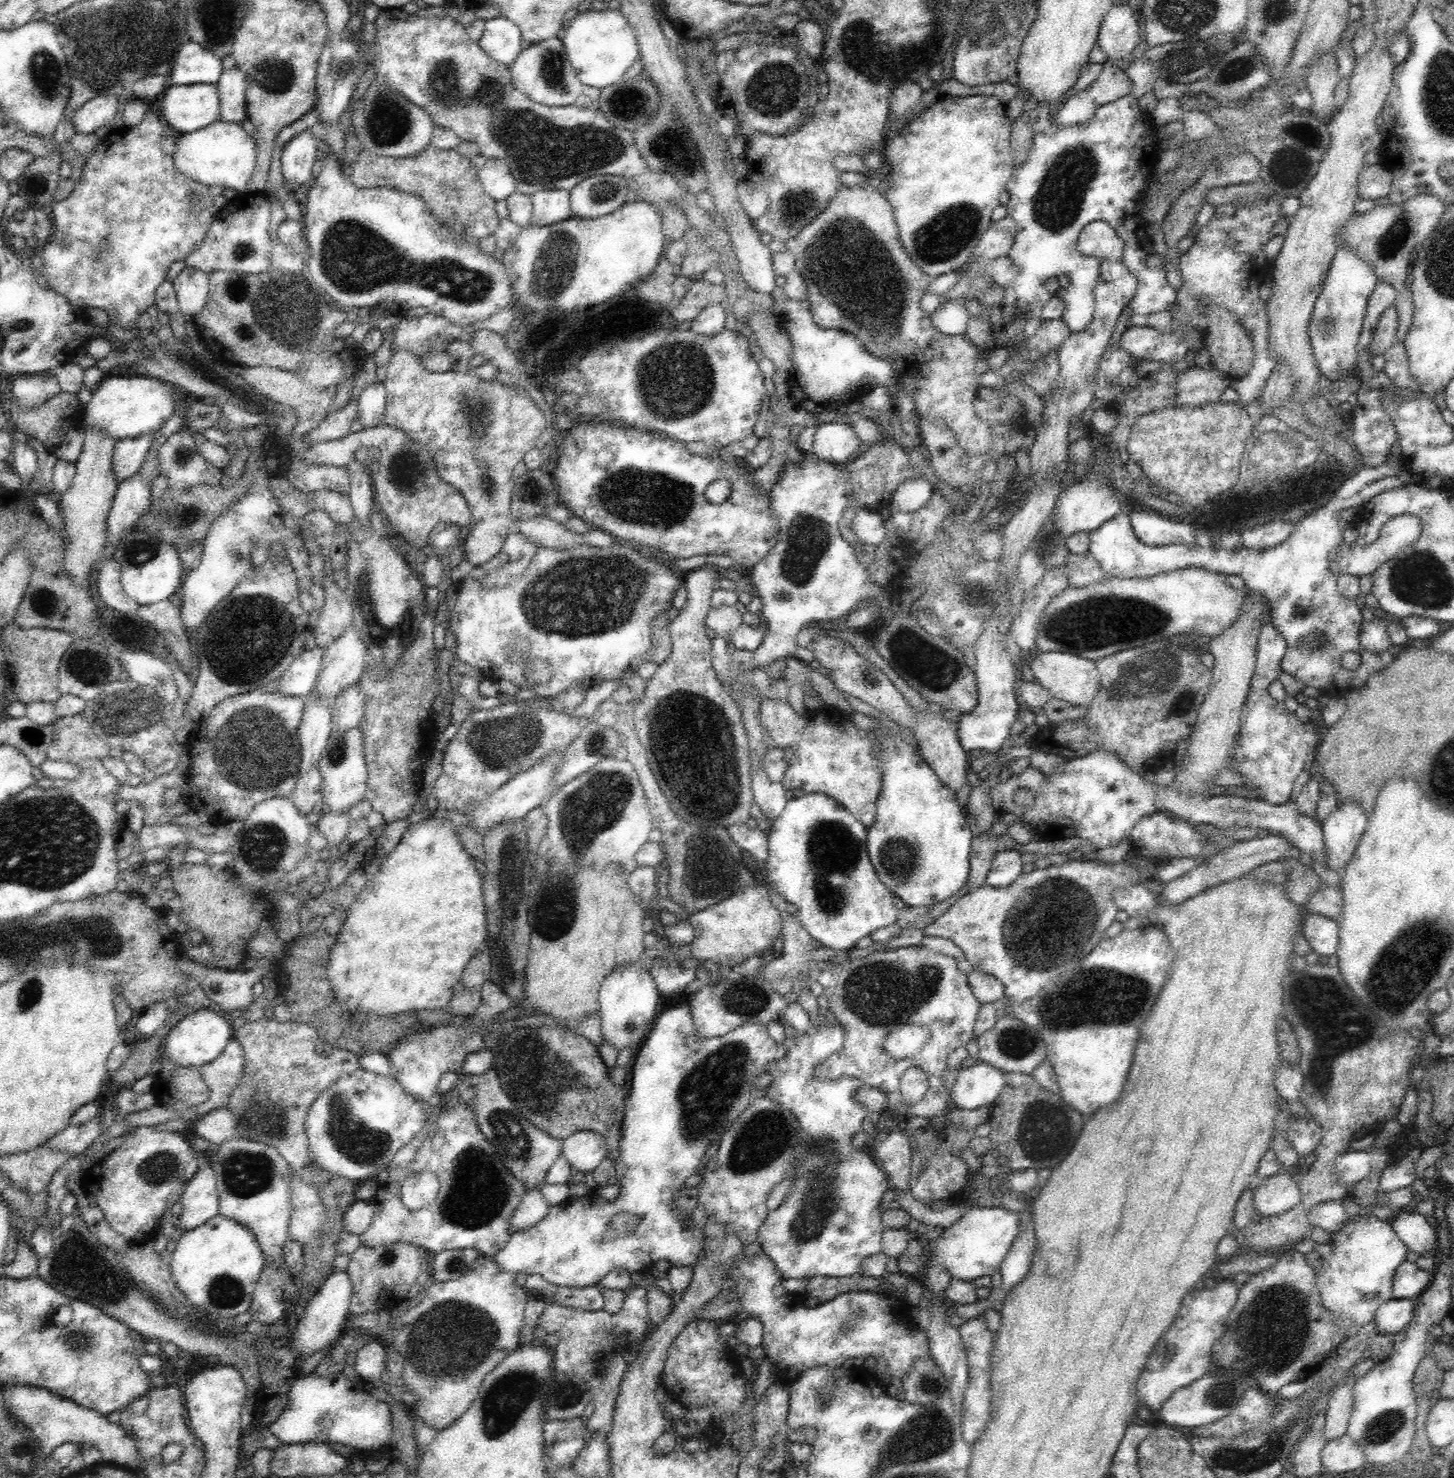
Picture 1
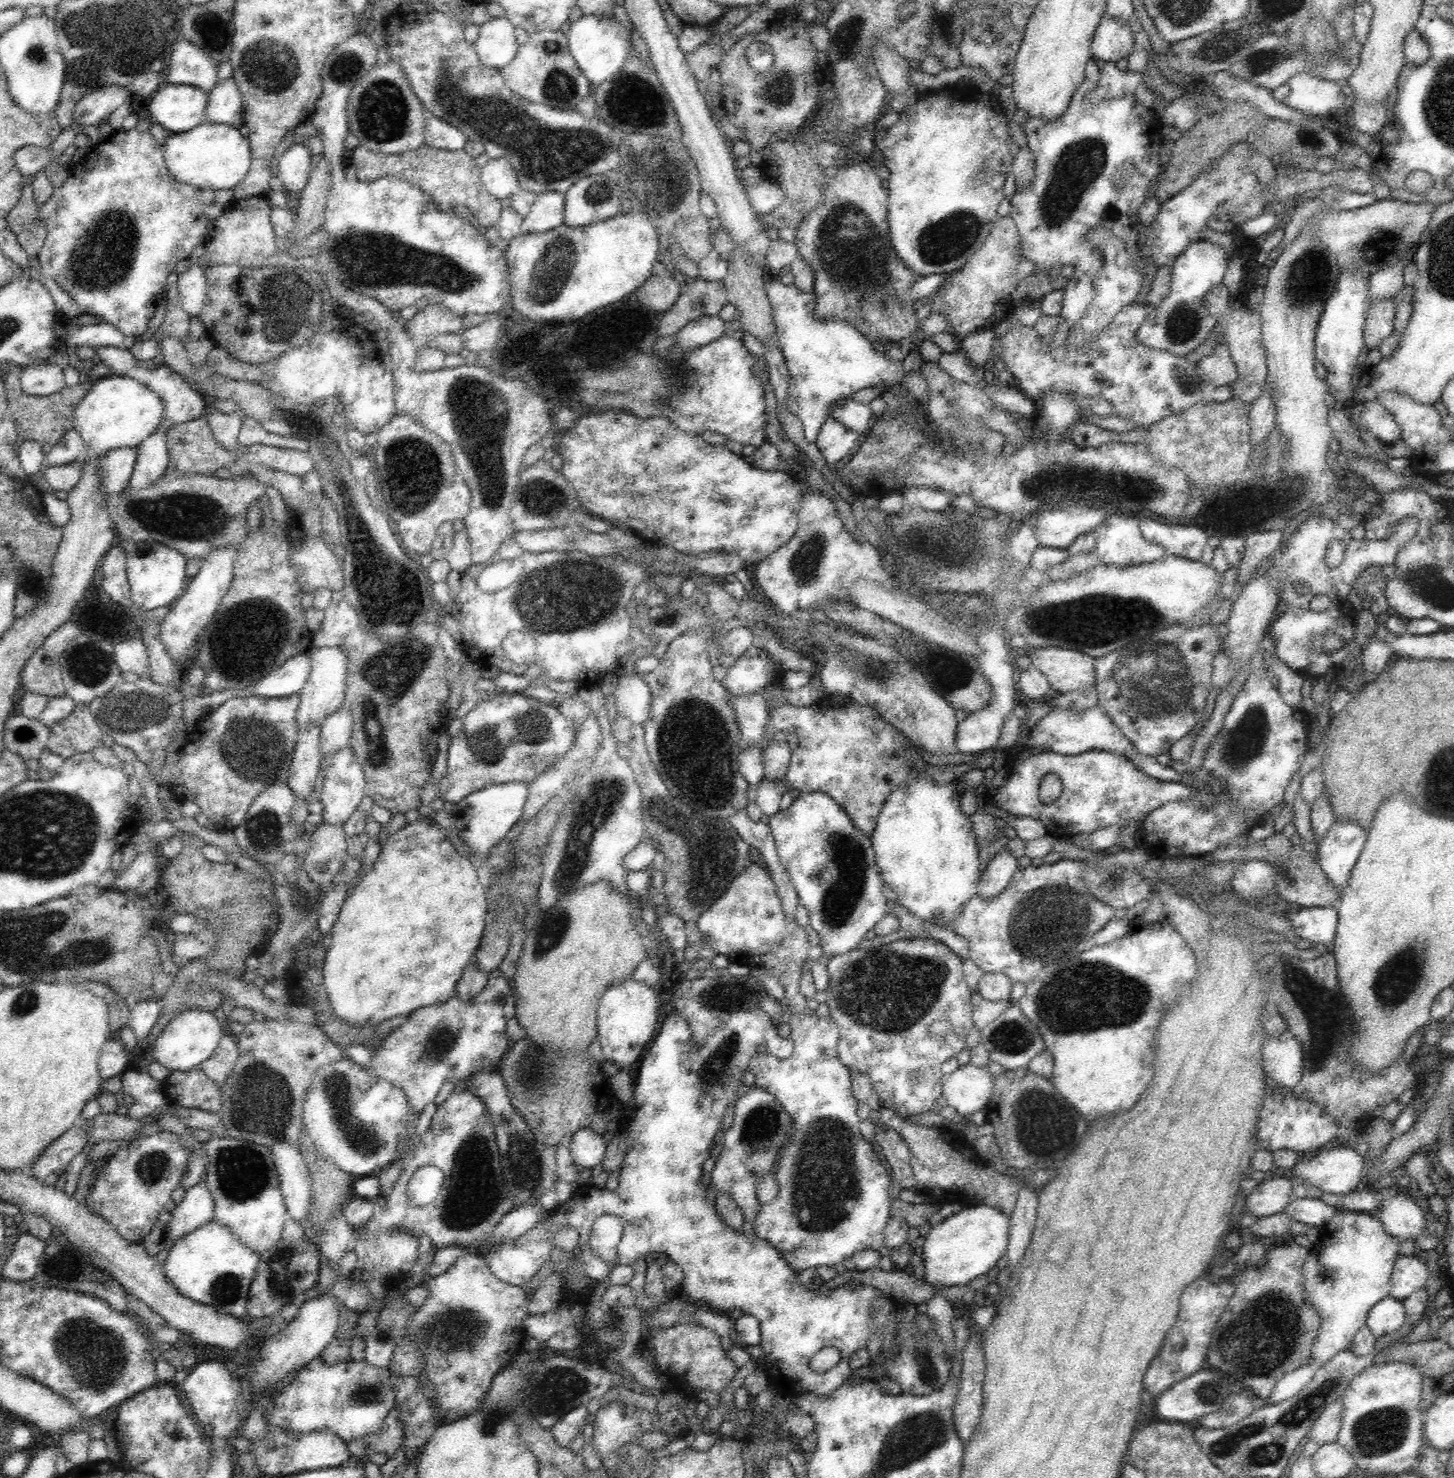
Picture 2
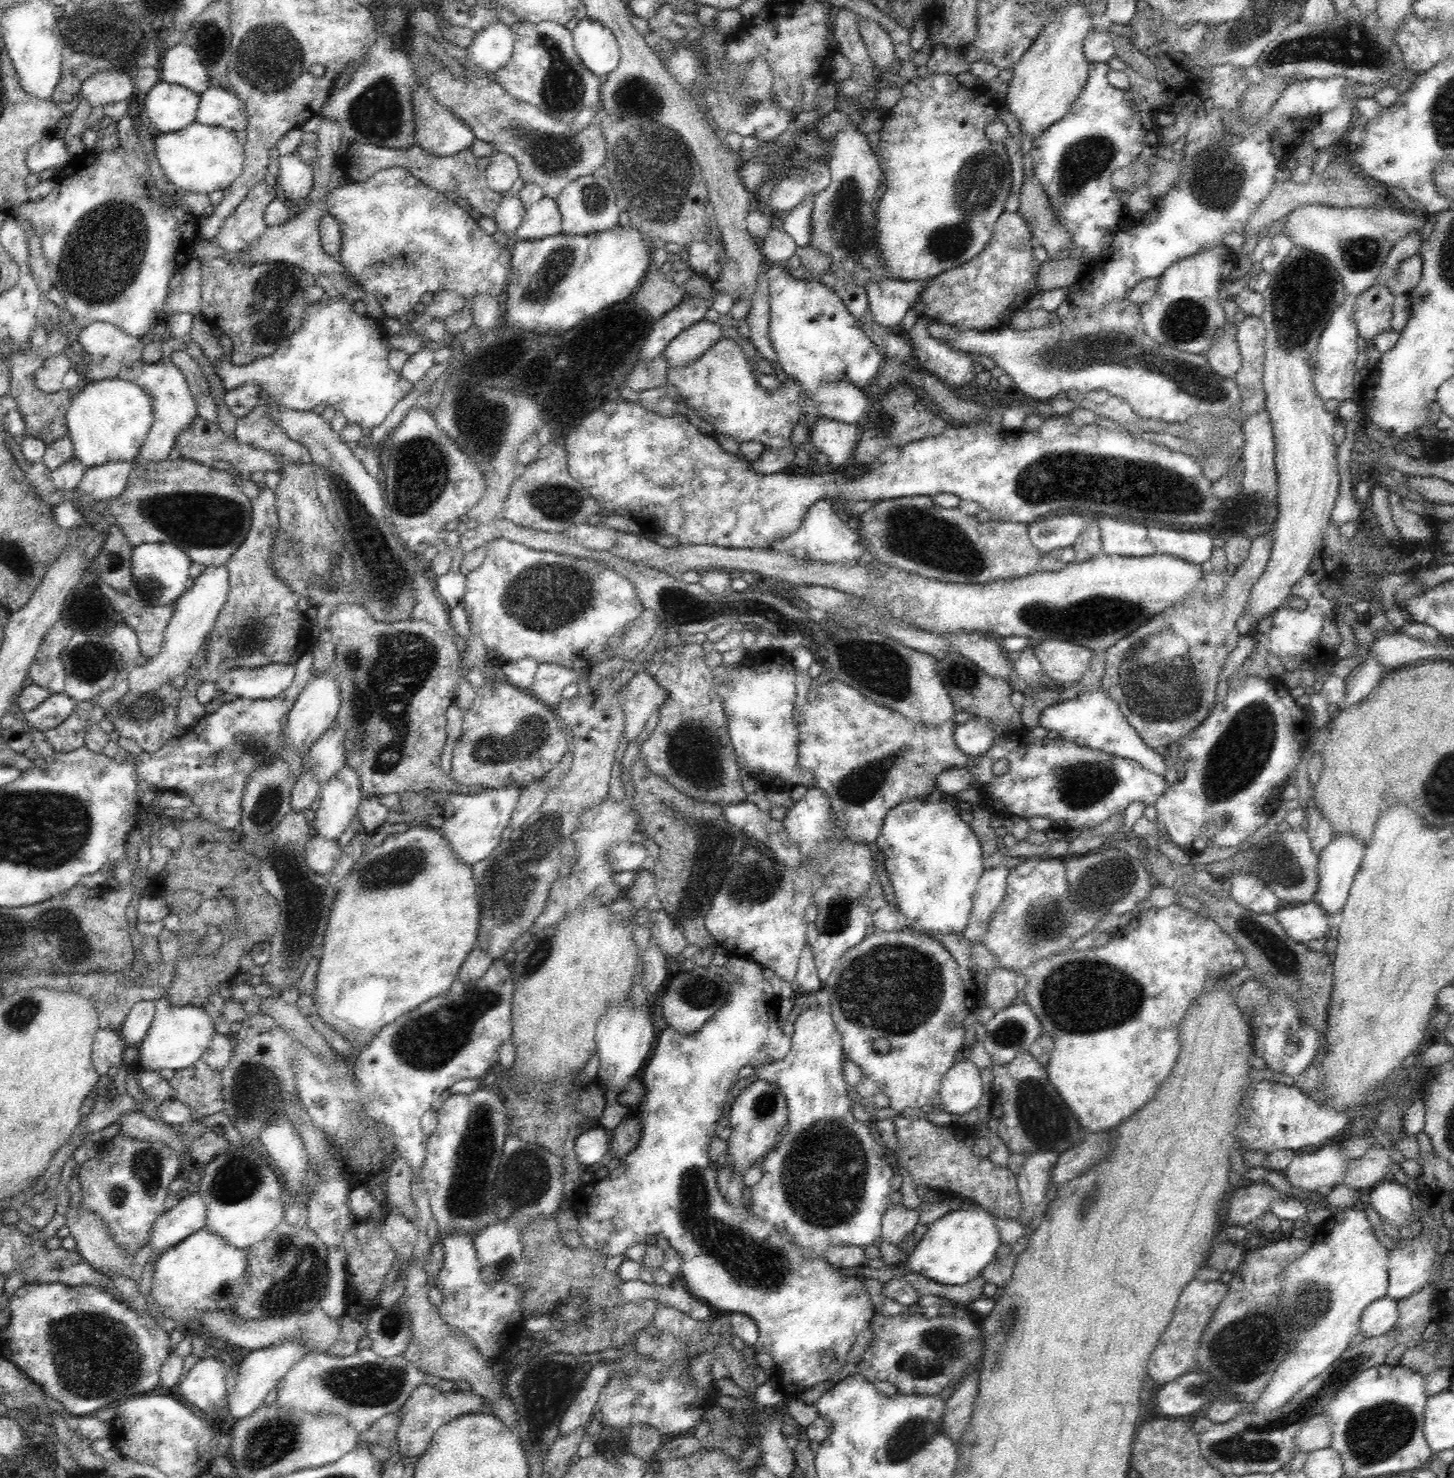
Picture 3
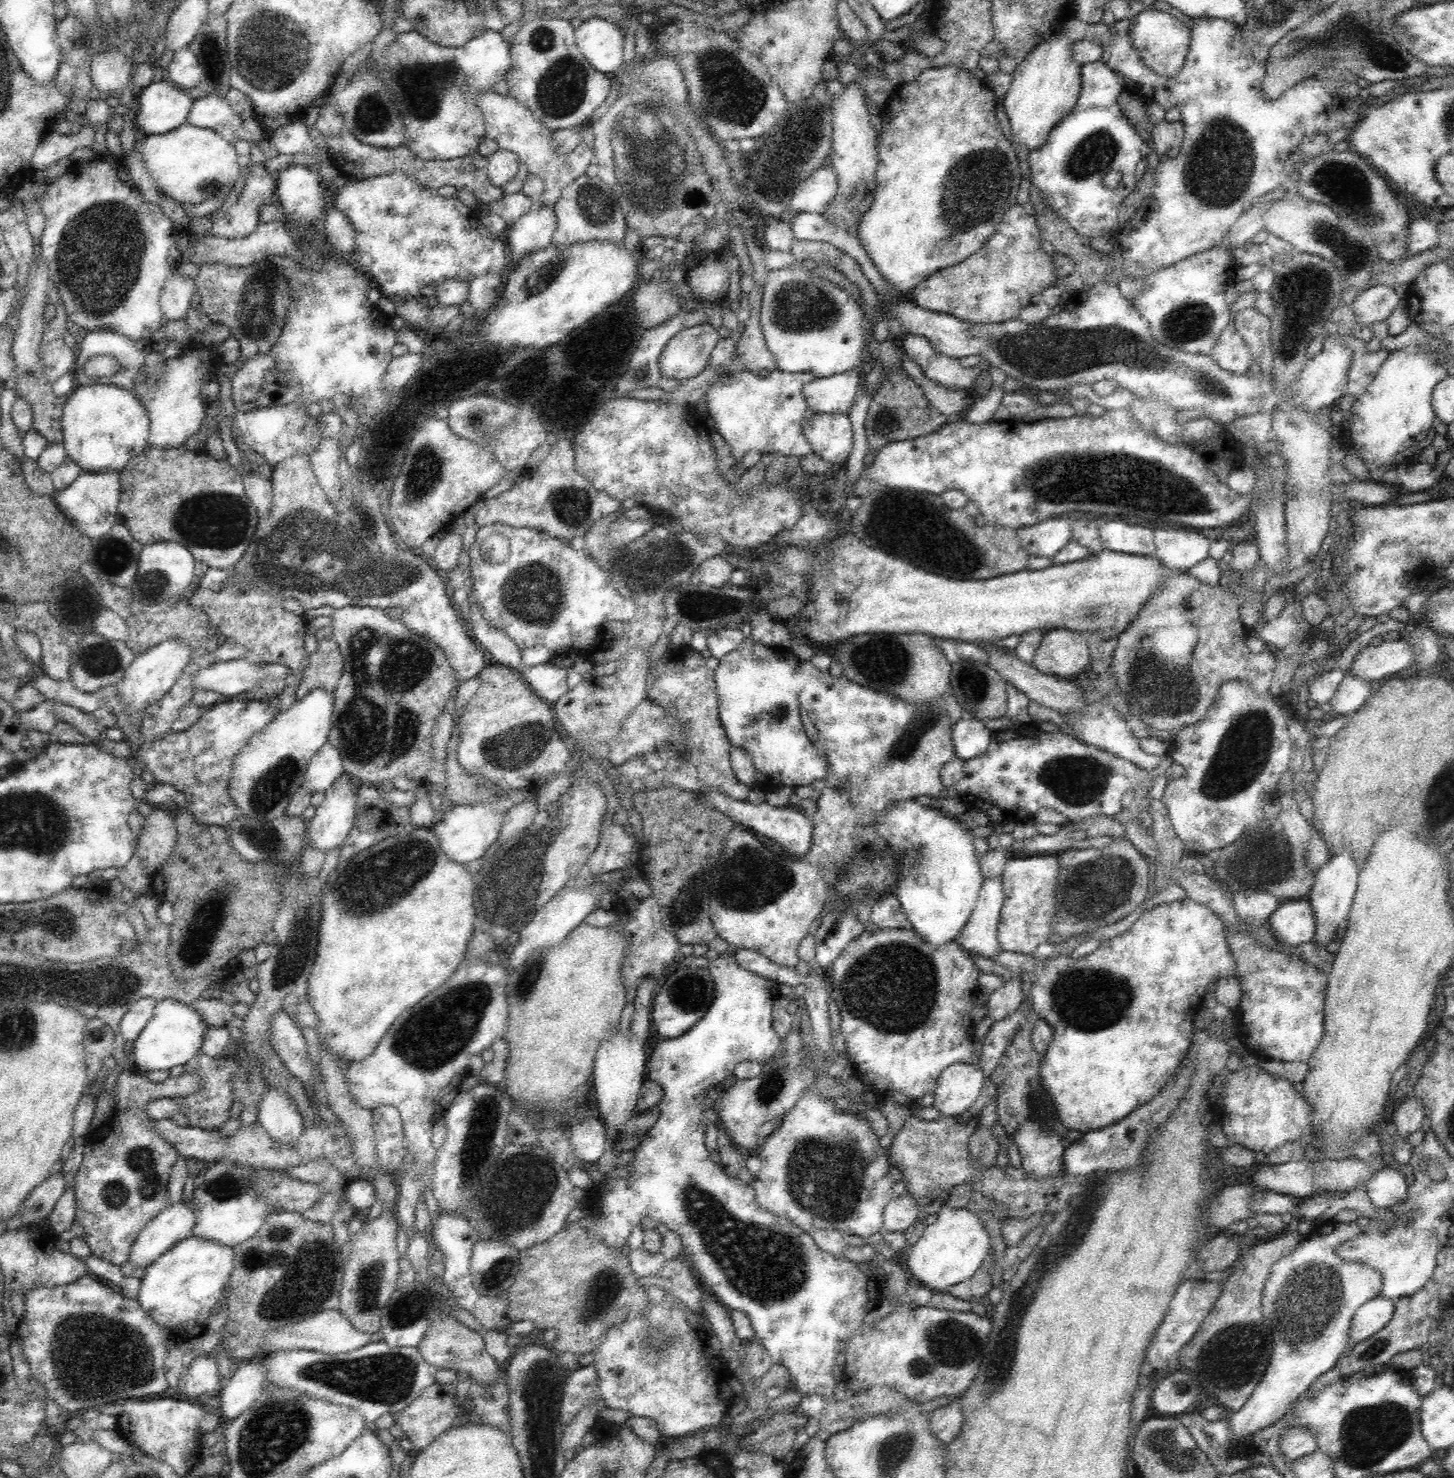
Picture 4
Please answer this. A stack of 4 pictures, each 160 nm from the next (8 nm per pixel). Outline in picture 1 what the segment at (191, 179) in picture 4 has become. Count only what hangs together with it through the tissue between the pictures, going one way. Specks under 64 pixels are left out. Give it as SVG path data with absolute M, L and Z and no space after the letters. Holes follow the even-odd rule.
M214 122L200 130L181 133L174 138L174 166L186 178L202 183L207 187L221 186L223 189L232 188L243 193L246 184L254 172L256 164L255 142L244 131L241 124L222 124Z

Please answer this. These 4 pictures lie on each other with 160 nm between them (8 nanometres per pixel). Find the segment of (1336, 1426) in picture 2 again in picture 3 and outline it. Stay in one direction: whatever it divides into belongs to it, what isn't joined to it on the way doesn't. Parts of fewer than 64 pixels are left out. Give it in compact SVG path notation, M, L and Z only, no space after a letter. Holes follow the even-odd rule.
M1323 1414L1314 1416L1303 1423L1302 1429L1296 1434L1295 1444L1298 1452L1314 1452L1329 1448L1331 1431L1329 1421Z

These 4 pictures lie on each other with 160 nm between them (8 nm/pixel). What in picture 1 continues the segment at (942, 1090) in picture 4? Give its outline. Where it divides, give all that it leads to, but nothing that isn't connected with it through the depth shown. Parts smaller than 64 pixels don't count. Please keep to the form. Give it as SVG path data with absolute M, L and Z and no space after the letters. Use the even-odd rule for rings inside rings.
M978 1061L970 1068L960 1067L959 1071L949 1090L951 1107L972 1110L982 1105L992 1106L994 1100L1000 1096L1002 1088L1007 1084L1007 1074L982 1061Z

